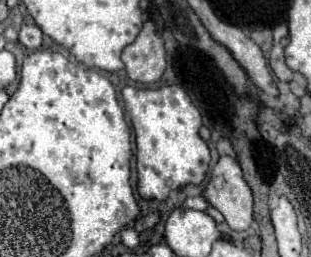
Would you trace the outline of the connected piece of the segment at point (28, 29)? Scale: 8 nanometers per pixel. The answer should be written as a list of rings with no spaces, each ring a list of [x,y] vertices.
[[[23,25],[19,31],[19,43],[27,49],[39,49],[43,43],[43,31],[37,25]]]

